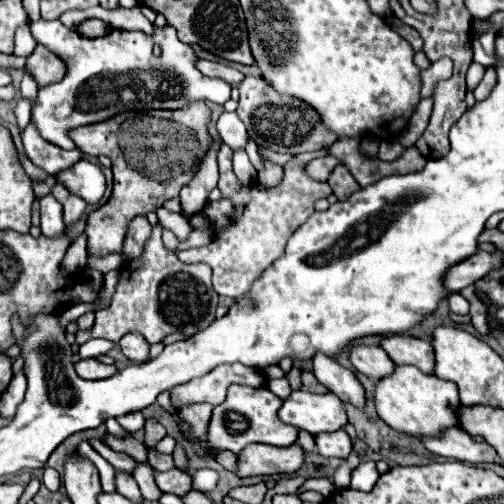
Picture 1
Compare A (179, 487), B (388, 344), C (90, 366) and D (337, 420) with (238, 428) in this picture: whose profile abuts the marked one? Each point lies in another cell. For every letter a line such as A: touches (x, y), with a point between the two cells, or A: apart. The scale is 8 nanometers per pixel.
A: apart
B: apart
C: apart
D: touches (282, 420)

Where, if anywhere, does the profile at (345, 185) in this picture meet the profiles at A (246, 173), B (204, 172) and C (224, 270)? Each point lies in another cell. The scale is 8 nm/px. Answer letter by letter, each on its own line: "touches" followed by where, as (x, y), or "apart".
A: apart
B: apart
C: touches (329, 186)

